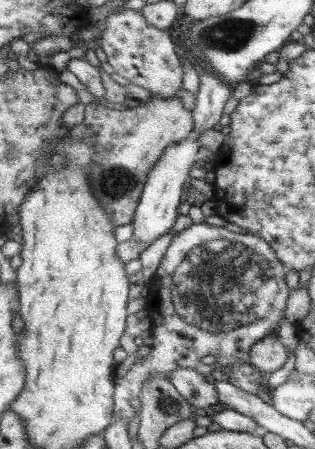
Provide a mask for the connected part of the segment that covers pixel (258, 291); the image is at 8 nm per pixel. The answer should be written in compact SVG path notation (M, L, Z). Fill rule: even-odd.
M202 221L179 231L167 248L154 277L147 283L149 294L143 317L154 340L152 351L149 355L139 356L125 377L116 379L114 418L122 418L128 424L139 414L142 384L153 373L168 378L172 370L189 367L209 378L212 370L217 368L222 370L233 363L249 363L251 347L278 330L283 320L290 291L285 278L286 273L282 272L276 252L258 236L235 233ZM209 355L218 358L215 364L202 361Z

